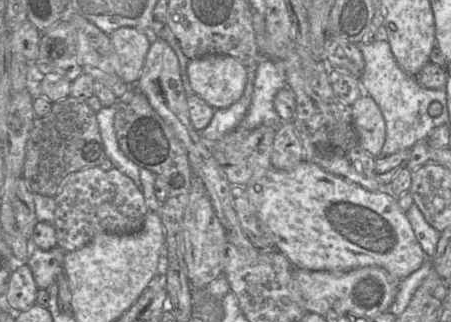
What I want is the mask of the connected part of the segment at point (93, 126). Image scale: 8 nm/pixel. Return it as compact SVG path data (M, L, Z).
M68 96L54 102L47 116L34 119L22 176L34 194L55 197L70 174L100 166L105 158L97 113L87 102Z

